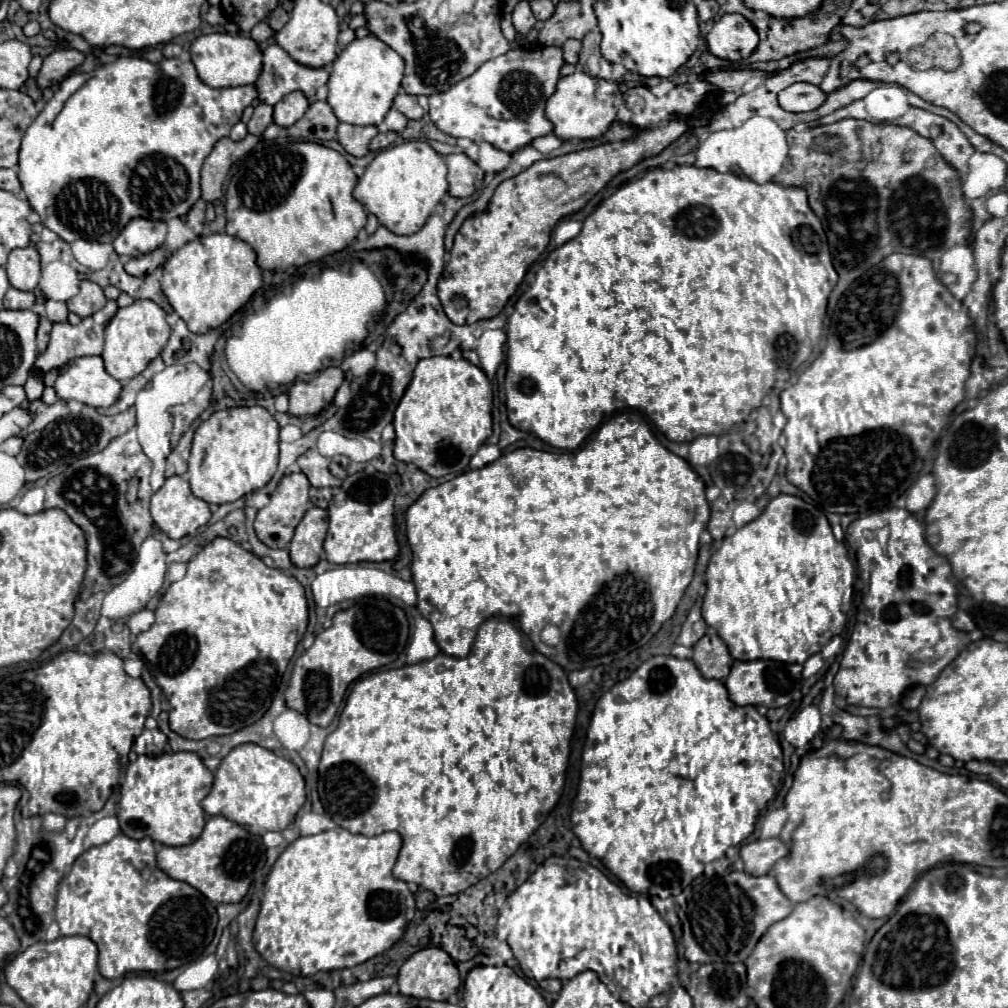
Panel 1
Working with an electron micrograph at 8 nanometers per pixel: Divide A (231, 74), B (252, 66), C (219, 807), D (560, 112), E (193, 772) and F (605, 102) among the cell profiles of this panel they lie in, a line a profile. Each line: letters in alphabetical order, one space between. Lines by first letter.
A B
C
D F
E

